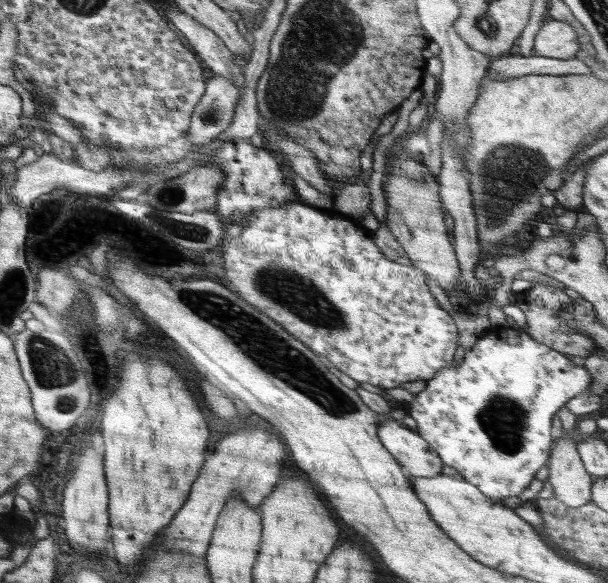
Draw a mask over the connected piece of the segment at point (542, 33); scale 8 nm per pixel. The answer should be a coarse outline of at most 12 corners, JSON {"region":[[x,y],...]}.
{"region":[[548,18],[535,35],[537,55],[567,60],[581,43],[569,23]]}

